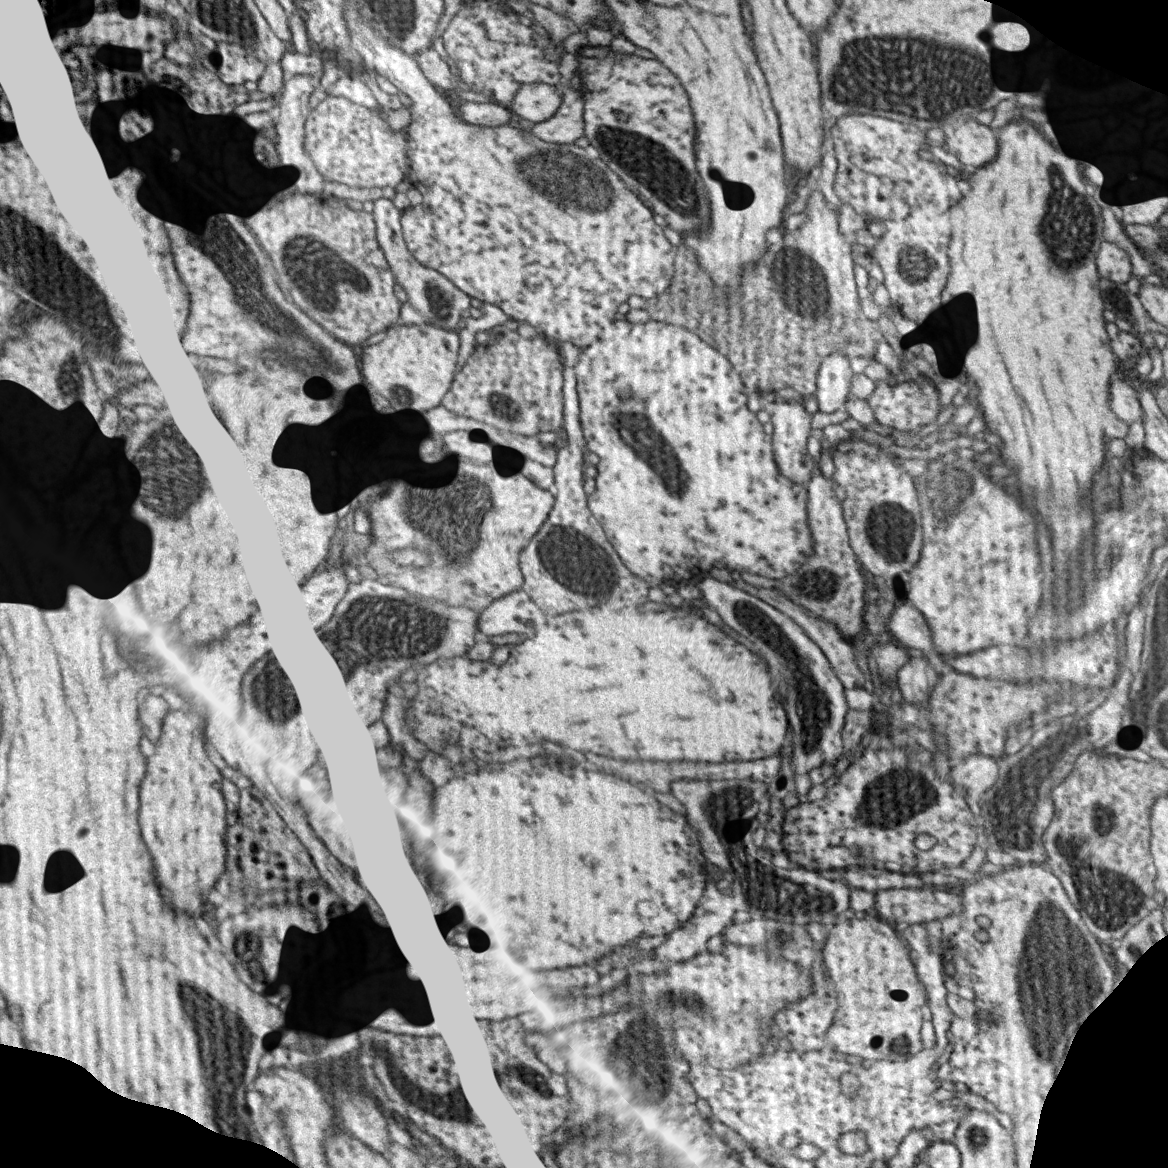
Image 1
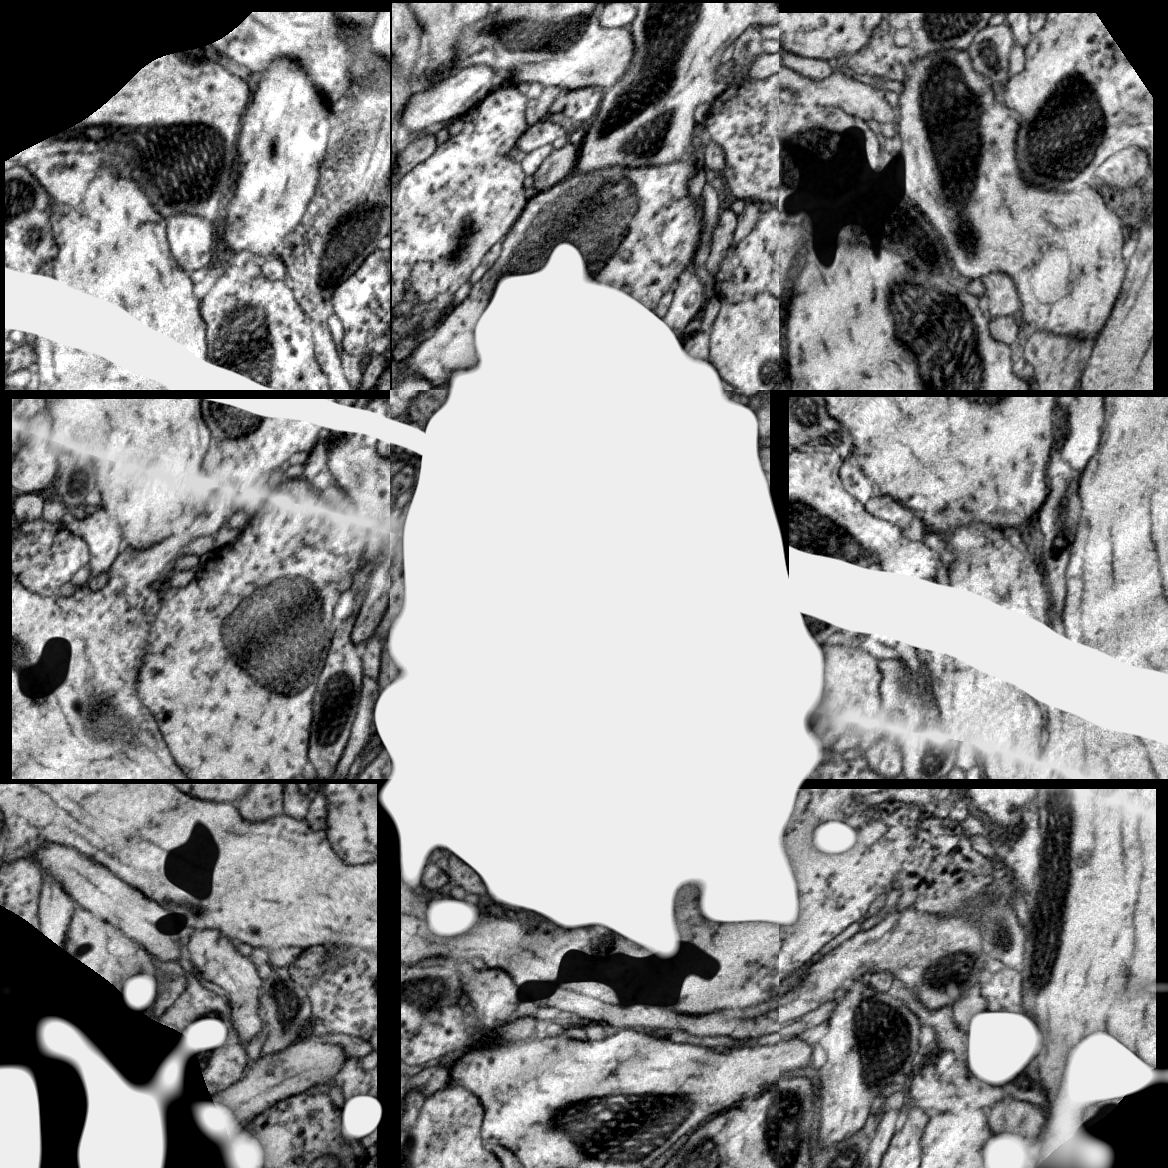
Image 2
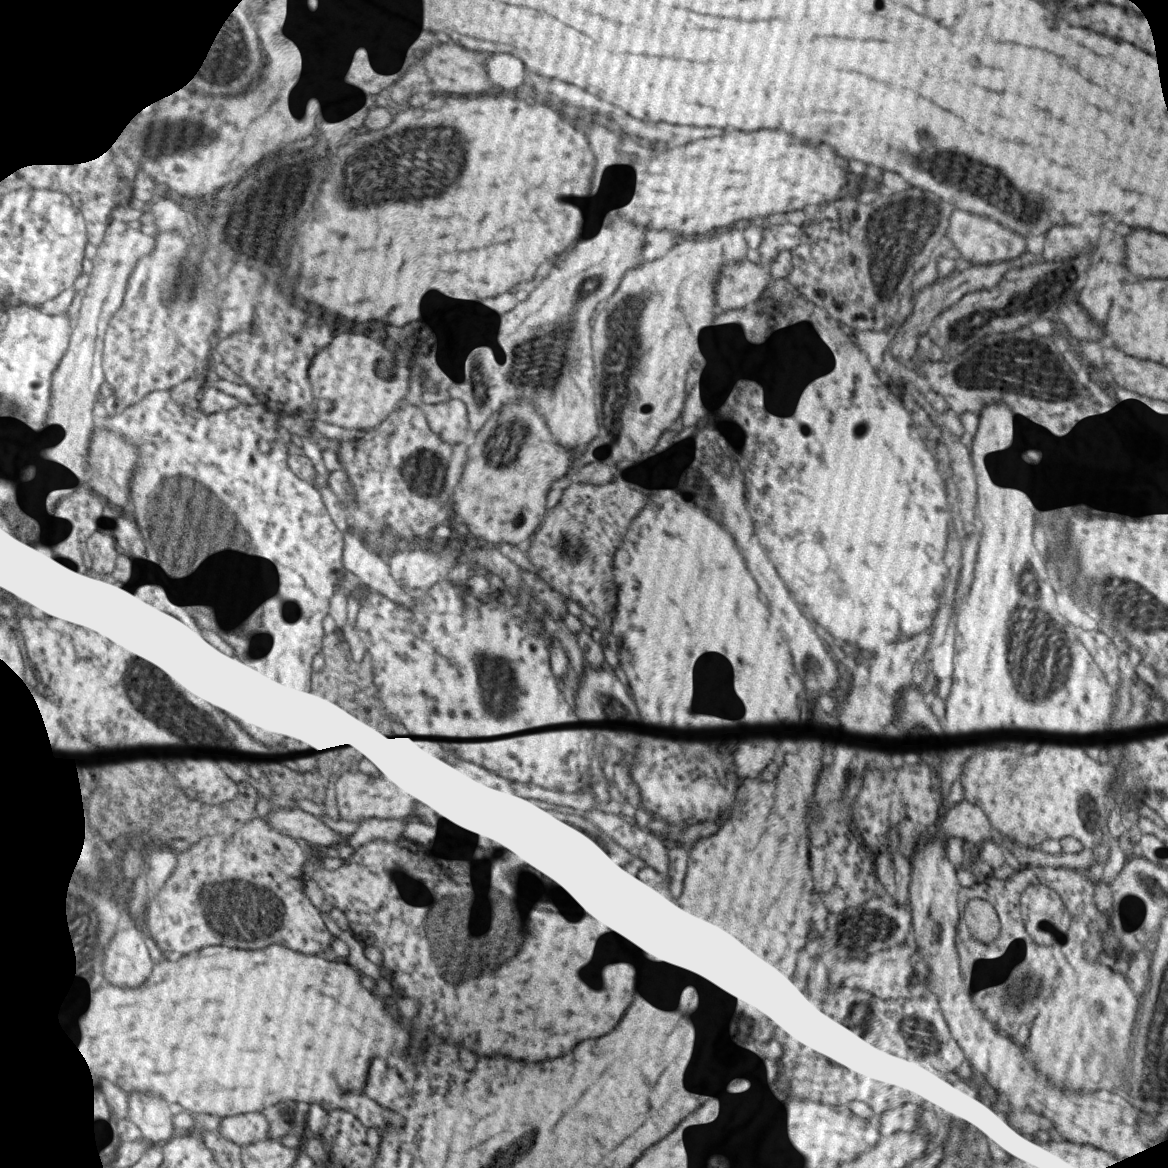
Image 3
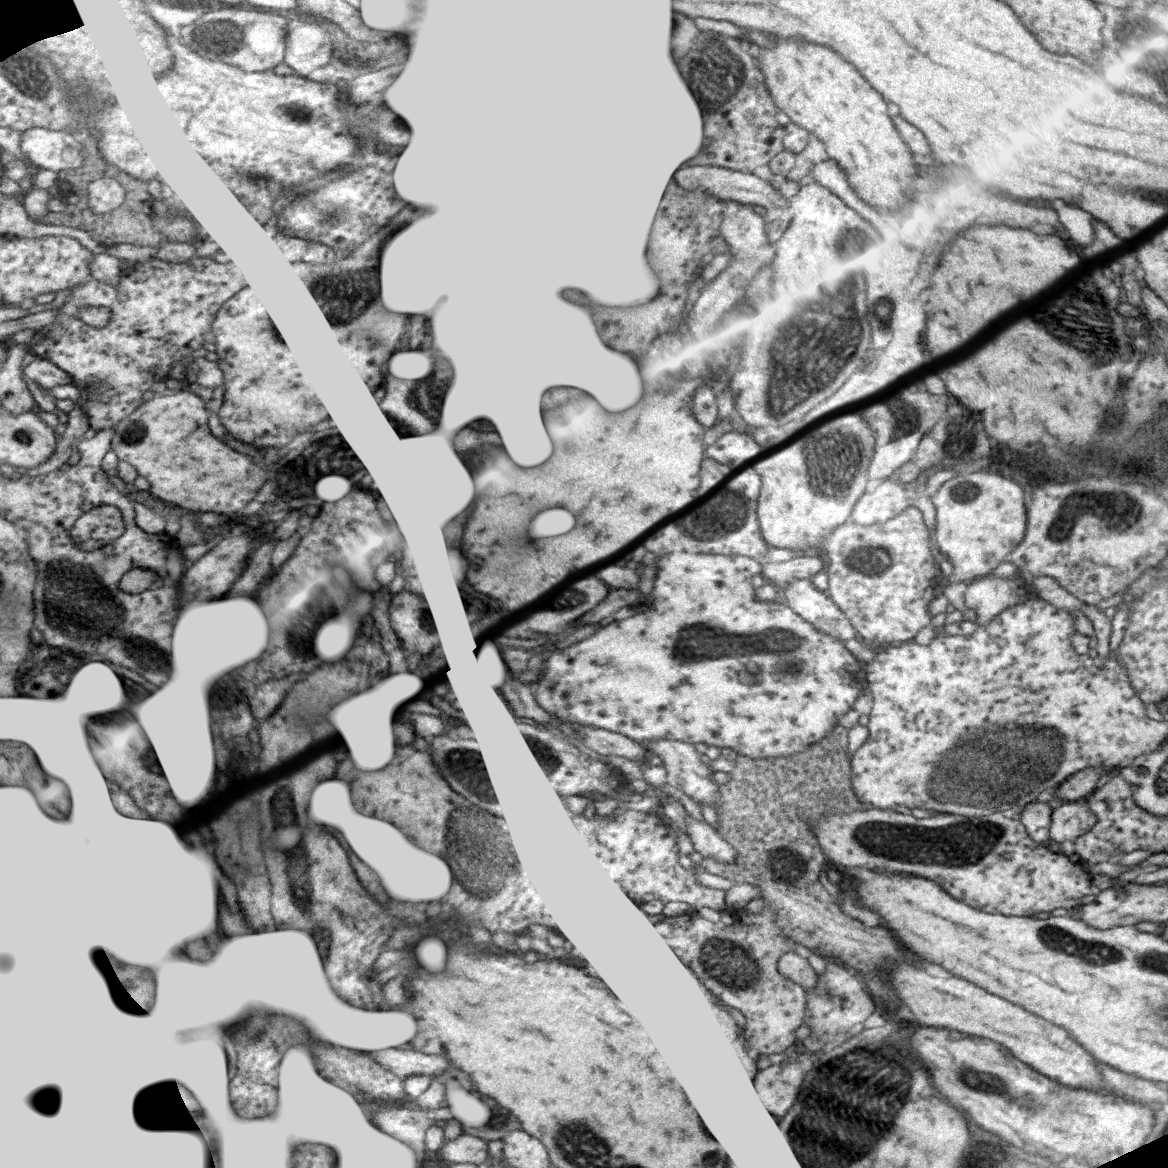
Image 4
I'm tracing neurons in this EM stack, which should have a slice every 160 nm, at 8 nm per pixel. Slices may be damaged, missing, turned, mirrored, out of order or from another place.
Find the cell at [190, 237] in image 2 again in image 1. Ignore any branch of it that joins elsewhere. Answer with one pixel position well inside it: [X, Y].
[974, 144]

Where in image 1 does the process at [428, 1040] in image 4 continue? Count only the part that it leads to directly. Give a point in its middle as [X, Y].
[1122, 402]

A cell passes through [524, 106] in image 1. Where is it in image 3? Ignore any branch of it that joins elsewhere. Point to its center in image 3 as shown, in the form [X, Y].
[102, 547]

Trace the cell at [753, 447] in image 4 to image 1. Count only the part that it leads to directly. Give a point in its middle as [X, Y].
[516, 612]

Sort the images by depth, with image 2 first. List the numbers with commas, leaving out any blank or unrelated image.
2, 3, 4, 1

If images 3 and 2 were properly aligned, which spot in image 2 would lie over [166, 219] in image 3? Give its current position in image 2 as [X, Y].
[875, 137]

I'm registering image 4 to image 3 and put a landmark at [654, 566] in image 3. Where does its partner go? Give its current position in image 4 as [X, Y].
[652, 494]

